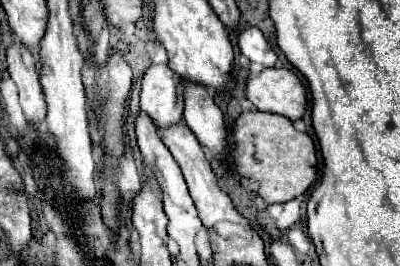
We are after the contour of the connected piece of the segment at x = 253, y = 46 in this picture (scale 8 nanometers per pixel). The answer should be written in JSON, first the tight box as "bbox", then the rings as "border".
{"bbox":[239,28,277,66],"border":[[[247,28],[239,34],[239,48],[251,62],[261,66],[275,66],[277,62],[277,54],[271,50],[263,32],[257,28]]]}

